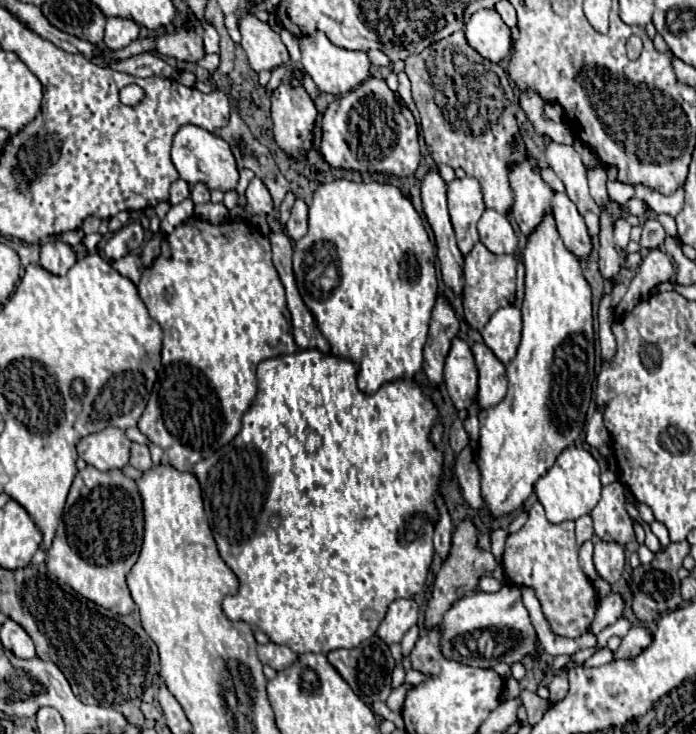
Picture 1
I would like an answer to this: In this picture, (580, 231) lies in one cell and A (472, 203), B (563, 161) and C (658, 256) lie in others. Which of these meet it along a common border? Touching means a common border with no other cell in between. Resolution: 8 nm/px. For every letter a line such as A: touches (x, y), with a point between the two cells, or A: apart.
A: apart
B: touches (573, 204)
C: apart

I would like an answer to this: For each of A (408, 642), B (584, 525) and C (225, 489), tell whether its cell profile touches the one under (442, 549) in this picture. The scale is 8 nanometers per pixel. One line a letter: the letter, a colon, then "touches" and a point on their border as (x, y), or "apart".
A: apart
B: apart
C: touches (435, 527)

